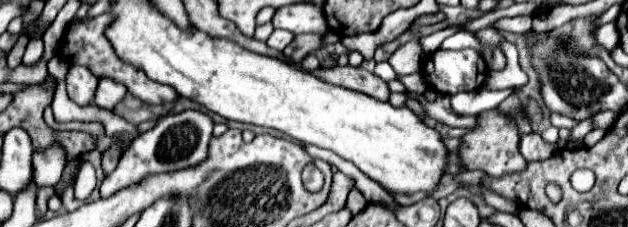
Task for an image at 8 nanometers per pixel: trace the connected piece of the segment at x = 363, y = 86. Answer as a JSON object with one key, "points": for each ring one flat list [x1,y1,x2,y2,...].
{"points":[[333,66,333,68,317,68,311,74,321,78,323,82,329,82,329,84,335,84,335,86,349,86,349,90,369,94,377,100,387,100,389,98,387,82,383,82,375,74,367,72,365,68]]}

